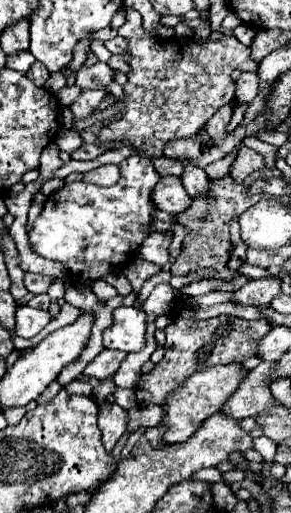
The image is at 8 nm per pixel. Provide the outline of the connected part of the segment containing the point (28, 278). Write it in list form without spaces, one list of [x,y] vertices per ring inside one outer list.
[[[25,273],[25,287],[31,291],[31,293],[47,293],[51,285],[51,277],[47,275],[37,275],[37,273]]]

